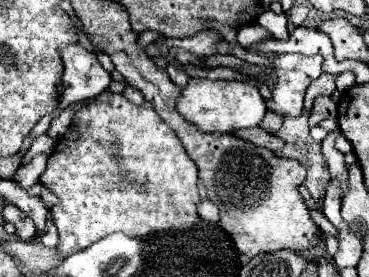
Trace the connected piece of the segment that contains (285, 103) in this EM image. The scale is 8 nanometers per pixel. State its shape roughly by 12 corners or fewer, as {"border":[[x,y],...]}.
{"border":[[263,54],[277,82],[267,108],[301,116],[323,56]]}

